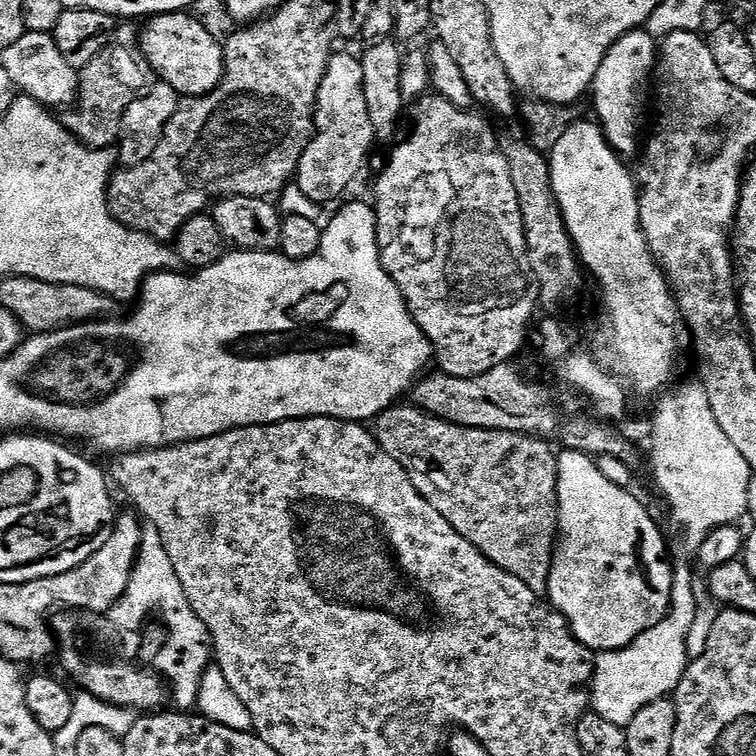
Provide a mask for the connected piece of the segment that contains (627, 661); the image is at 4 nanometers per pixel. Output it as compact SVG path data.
M673 599L664 620L646 630L633 644L616 652L601 652L595 657L590 685L591 707L606 722L627 726L644 706L671 697L688 670L688 631L696 606L691 599Z

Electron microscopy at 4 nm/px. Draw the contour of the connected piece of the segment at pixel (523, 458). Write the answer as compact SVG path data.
M415 406L400 407L387 408L374 421L374 435L376 441L380 443L380 448L386 450L386 454L390 454L390 458L394 458L400 463L402 470L406 470L410 482L414 482L418 494L422 494L422 498L426 498L426 502L430 502L430 506L434 506L434 510L438 510L438 514L442 514L442 518L446 518L446 522L450 522L450 526L454 526L454 530L458 530L458 534L462 534L462 538L466 538L466 542L473 544L494 566L514 574L514 578L526 582L526 586L530 586L530 590L534 590L536 596L543 597L548 591L548 575L552 569L552 556L556 548L557 532L559 530L557 453L552 452L551 446L548 445L549 441L535 436L526 436L523 432L463 428L457 424L446 422L437 416L431 416L428 412L424 412Z

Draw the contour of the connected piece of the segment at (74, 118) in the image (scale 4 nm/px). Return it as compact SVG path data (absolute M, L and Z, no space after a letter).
M109 44L86 67L79 69L76 102L67 113L69 116L62 120L64 127L89 148L111 148L119 141L122 118L137 95L141 61L135 51L132 53L128 48L119 48L118 44Z

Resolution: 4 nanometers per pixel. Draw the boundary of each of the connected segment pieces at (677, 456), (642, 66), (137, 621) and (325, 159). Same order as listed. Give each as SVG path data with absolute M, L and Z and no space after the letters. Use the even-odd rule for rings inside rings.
M693 382L675 388L659 397L660 405L652 420L652 480L668 507L681 546L692 554L706 534L718 526L745 519L747 491L754 474L718 426L703 384Z
M646 30L628 32L621 40L612 44L612 49L602 58L602 66L598 66L596 77L592 79L590 97L592 104L596 107L595 119L598 121L608 145L612 147L621 157L635 157L642 148L642 136L640 140L640 99L644 96L644 87L649 87L654 76L654 69L658 59L658 40Z
M145 523L140 538L140 551L136 557L136 566L130 576L130 582L122 594L122 598L108 613L107 619L113 629L124 632L139 633L153 619L155 612L160 612L159 619L168 632L161 654L154 661L155 669L170 684L176 684L177 711L191 711L197 707L200 697L201 680L205 670L212 662L212 639L205 623L194 613L194 608L186 598L186 590L182 590L182 582L178 582L178 574L174 570L174 562L170 562L170 554L166 554L166 546L162 546L162 538L153 524Z
M337 51L328 59L326 74L316 95L312 141L302 154L294 182L310 201L327 206L332 204L364 168L372 152L374 137L370 114L366 114L366 100L362 90L362 66L354 55Z

